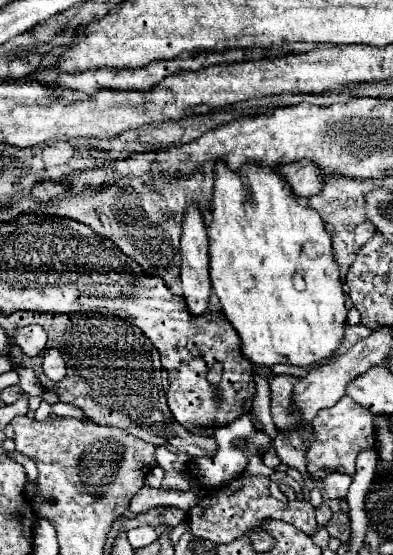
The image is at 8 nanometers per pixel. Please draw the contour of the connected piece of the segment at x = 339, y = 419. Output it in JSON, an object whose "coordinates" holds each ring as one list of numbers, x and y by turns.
{"coordinates":[[350,396,340,398,338,404,332,408,324,408,318,416,318,420,312,420,314,440,306,450,306,470,310,472,314,480,323,479,325,474,342,472,354,476,356,472,356,456,364,450,364,442,374,442,374,416,364,410,360,404,356,404]]}

